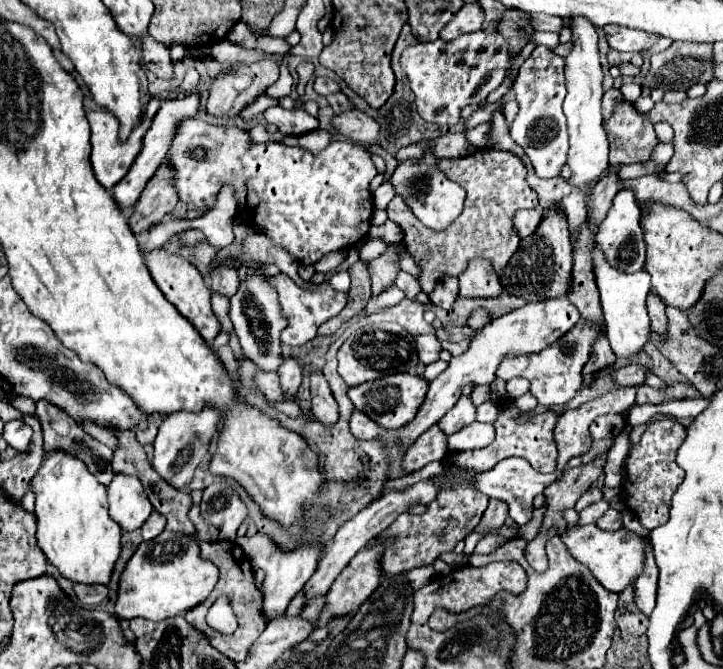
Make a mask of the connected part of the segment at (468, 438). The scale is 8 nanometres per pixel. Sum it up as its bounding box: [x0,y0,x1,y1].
[449,423,495,451]

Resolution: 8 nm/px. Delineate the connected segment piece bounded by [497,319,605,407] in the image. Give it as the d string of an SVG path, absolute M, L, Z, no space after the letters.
M581 319L575 327L571 327L571 331L567 331L567 335L563 335L563 339L559 339L559 343L553 343L545 351L539 351L535 355L517 355L515 359L503 359L503 363L499 365L497 377L505 379L505 381L513 379L513 377L529 379L531 393L537 397L539 405L551 407L551 405L569 403L583 383L581 369L591 355L591 345L595 343L595 335L599 335L599 331L605 333L603 321L587 323L585 319Z

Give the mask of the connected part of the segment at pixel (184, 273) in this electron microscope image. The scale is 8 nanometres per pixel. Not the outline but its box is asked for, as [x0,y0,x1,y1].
[145,247,221,343]

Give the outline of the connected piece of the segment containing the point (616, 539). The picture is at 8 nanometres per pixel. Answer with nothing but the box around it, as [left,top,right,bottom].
[561,525,645,593]

